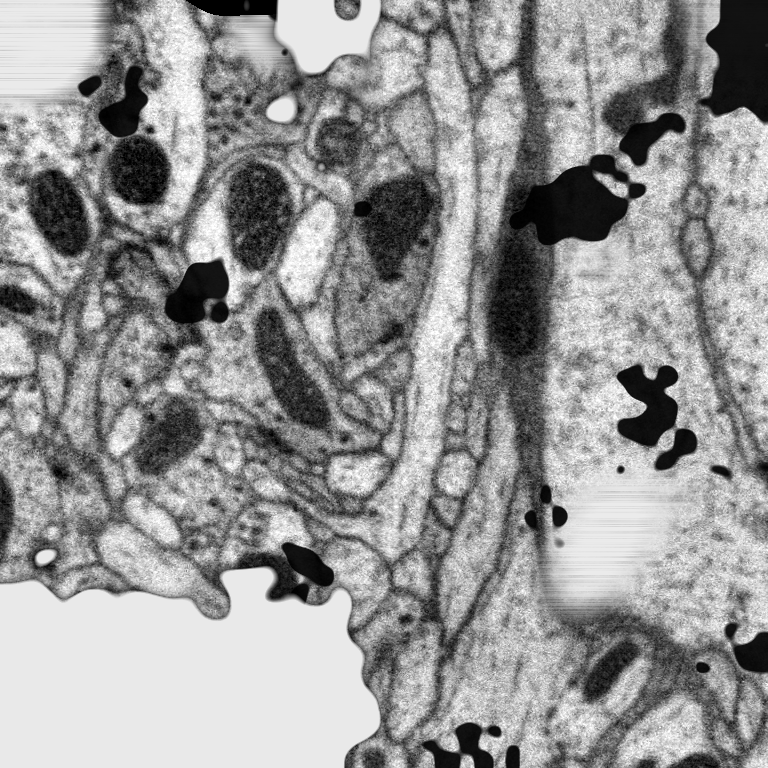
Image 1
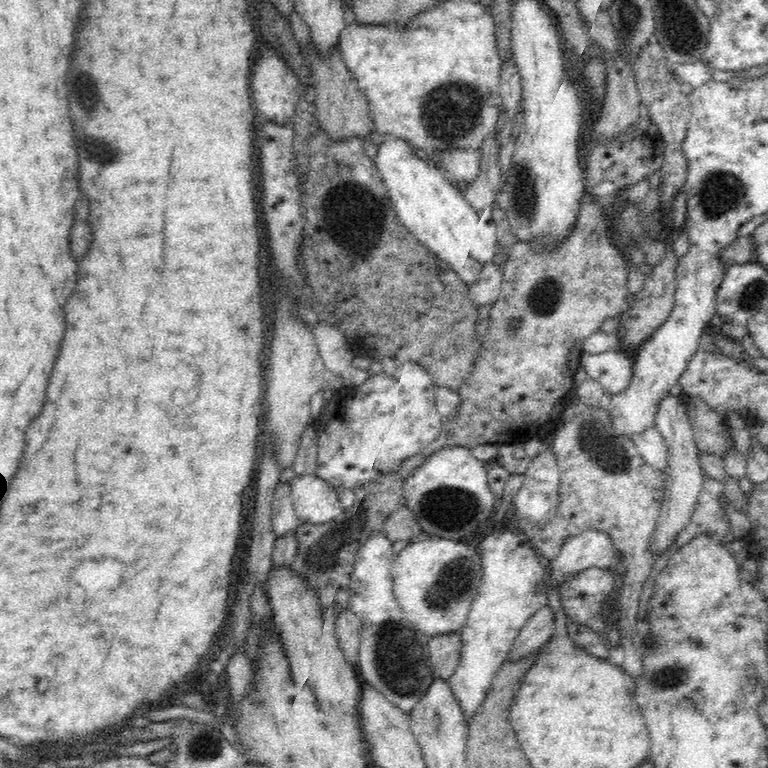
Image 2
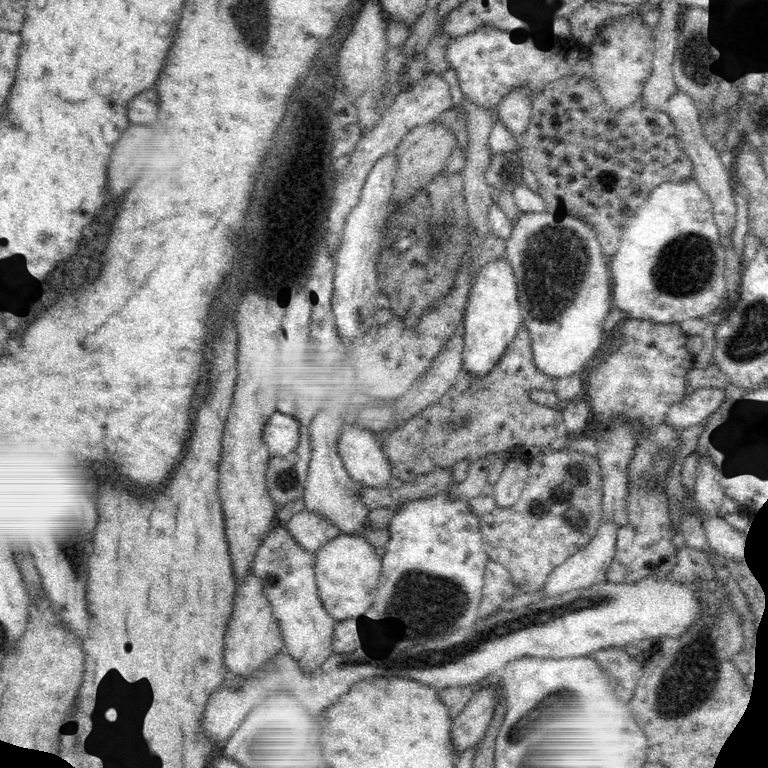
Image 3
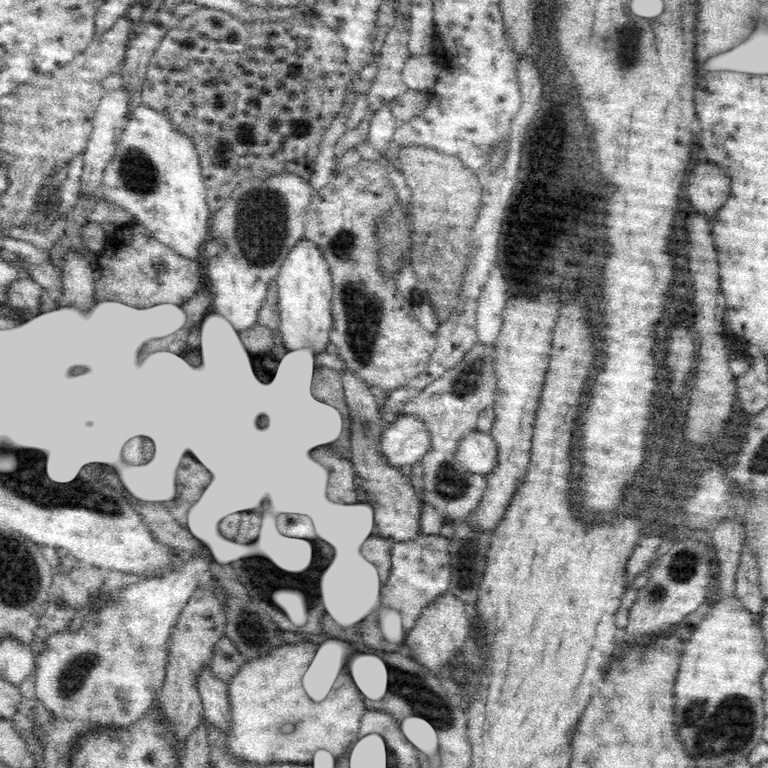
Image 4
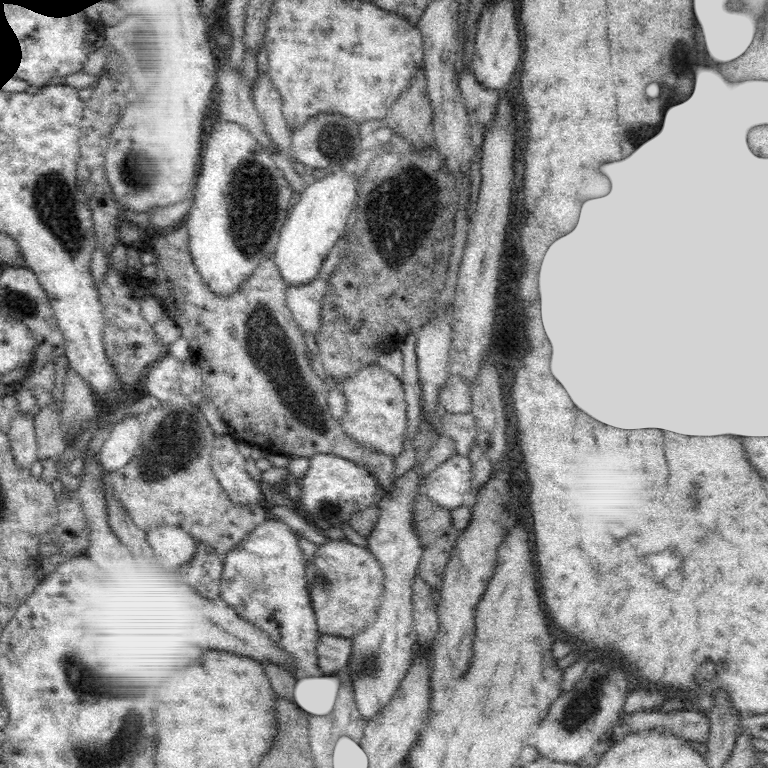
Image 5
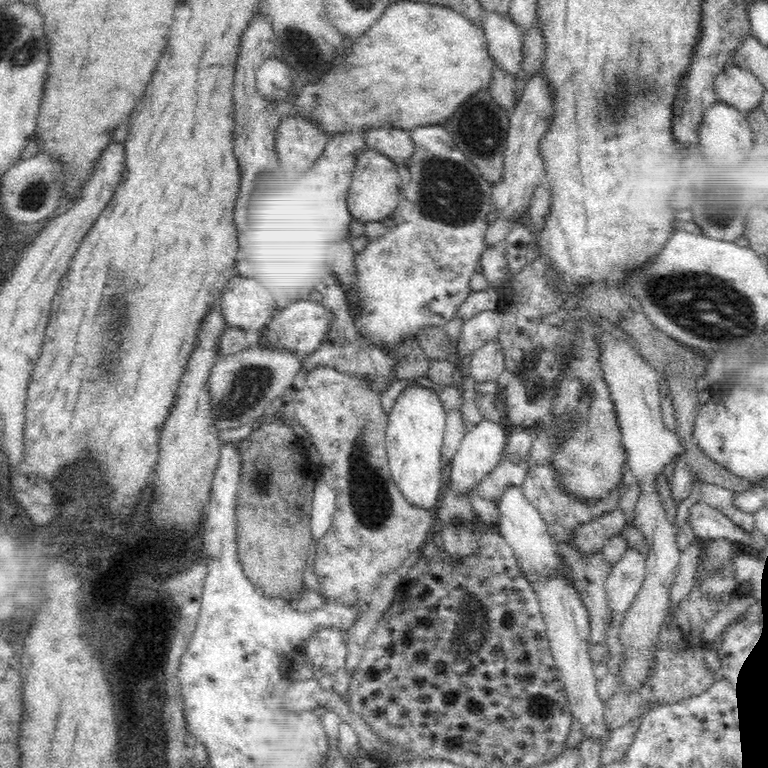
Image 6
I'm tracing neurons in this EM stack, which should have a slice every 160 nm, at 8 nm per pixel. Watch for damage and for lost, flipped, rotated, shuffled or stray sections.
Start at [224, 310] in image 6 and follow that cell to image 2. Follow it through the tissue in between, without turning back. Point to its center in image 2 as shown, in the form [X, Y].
[315, 502]

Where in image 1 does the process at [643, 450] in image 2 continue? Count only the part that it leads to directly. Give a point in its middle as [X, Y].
[125, 434]

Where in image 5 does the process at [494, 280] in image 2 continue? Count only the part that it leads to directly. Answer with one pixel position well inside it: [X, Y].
[303, 300]

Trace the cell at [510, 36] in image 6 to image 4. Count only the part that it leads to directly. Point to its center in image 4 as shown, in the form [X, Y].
[213, 695]

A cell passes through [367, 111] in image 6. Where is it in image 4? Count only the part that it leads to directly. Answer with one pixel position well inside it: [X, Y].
[296, 706]

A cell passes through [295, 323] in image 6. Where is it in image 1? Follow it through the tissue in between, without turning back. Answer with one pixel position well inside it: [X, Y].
[357, 475]

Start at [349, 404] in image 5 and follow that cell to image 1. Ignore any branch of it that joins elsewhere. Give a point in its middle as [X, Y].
[377, 396]

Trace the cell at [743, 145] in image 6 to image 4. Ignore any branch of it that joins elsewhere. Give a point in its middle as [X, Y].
[13, 662]

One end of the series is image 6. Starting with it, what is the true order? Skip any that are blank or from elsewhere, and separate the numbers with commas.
6, 4, 3, 1, 5, 2

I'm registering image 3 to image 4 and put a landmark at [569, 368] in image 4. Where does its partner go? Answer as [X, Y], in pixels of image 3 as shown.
[211, 318]

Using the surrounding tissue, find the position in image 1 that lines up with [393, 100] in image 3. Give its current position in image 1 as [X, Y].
[471, 114]

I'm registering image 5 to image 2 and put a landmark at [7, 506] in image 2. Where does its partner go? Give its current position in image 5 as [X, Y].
[756, 496]

